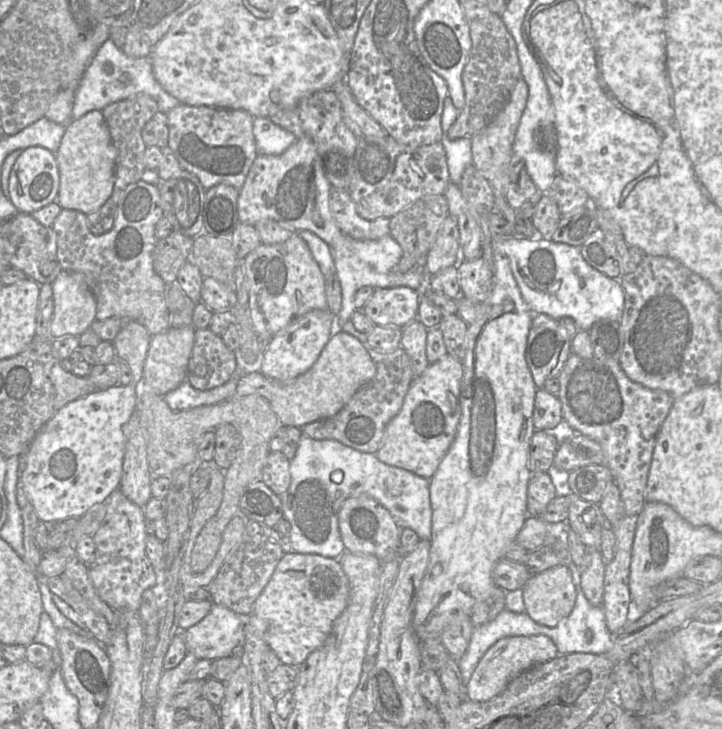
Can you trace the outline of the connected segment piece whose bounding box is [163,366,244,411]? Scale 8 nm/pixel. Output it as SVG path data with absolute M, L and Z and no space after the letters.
M238 370L223 385L210 390L195 389L188 380L163 396L174 411L187 410L199 406L212 405L234 397L237 384L244 373Z

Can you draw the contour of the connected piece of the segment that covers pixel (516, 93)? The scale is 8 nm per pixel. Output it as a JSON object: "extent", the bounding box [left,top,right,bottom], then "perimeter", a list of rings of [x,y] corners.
{"extent":[471,78,528,199],"perimeter":[[[520,78],[504,109],[490,125],[471,137],[473,165],[492,186],[495,199],[506,197],[510,183],[510,168],[514,160],[512,146],[527,100],[528,86],[524,79]]]}

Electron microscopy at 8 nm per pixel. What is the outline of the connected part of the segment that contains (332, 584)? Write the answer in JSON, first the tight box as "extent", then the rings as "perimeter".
{"extent":[253,552,349,666],"perimeter":[[[288,552],[256,599],[253,615],[268,623],[265,641],[289,666],[300,666],[329,637],[334,621],[349,599],[349,581],[338,559],[318,554]]]}

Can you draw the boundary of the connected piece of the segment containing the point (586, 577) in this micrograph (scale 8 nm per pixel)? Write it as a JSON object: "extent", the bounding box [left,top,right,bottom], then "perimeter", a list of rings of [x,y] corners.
{"extent":[581,546,605,606],"perimeter":[[[586,546],[589,564],[581,571],[581,586],[586,598],[594,606],[602,606],[604,596],[605,563],[600,549]]]}

